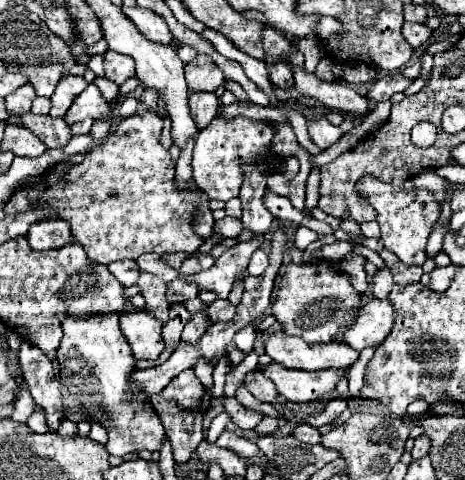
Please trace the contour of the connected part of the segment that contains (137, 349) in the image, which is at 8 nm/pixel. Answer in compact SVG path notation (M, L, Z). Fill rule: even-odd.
M131 311L121 315L123 337L129 343L133 357L137 361L155 361L163 353L165 343L161 337L161 327L163 323L145 311Z

